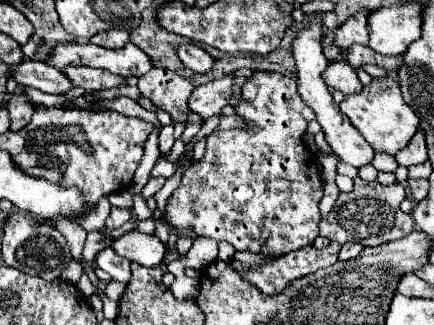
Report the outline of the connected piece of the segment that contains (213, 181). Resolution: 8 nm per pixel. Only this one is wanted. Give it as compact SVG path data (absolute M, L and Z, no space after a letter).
M255 72L253 80L243 86L243 100L235 106L237 114L245 116L249 130L215 130L207 136L207 152L201 162L193 162L185 170L179 188L167 200L167 220L175 228L193 230L197 236L229 242L239 252L257 252L265 256L283 256L299 250L319 236L319 202L323 184L317 162L309 160L309 150L303 144L303 134L315 114L301 102L293 78L279 72Z

